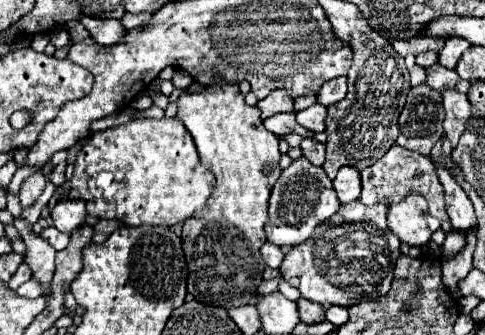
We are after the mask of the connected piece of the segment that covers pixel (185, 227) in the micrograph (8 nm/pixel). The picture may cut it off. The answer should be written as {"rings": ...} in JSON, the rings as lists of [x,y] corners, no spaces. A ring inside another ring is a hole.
{"rings":[[[212,84],[194,94],[184,92],[178,98],[178,120],[182,120],[192,134],[200,162],[216,176],[216,188],[206,206],[194,216],[186,218],[182,224],[182,246],[190,270],[188,292],[200,302],[222,306],[226,310],[250,304],[252,296],[258,292],[262,272],[266,268],[260,246],[266,242],[264,224],[268,222],[270,190],[282,172],[278,136],[264,128],[258,108],[244,102],[244,96],[238,92],[236,84]]]}

